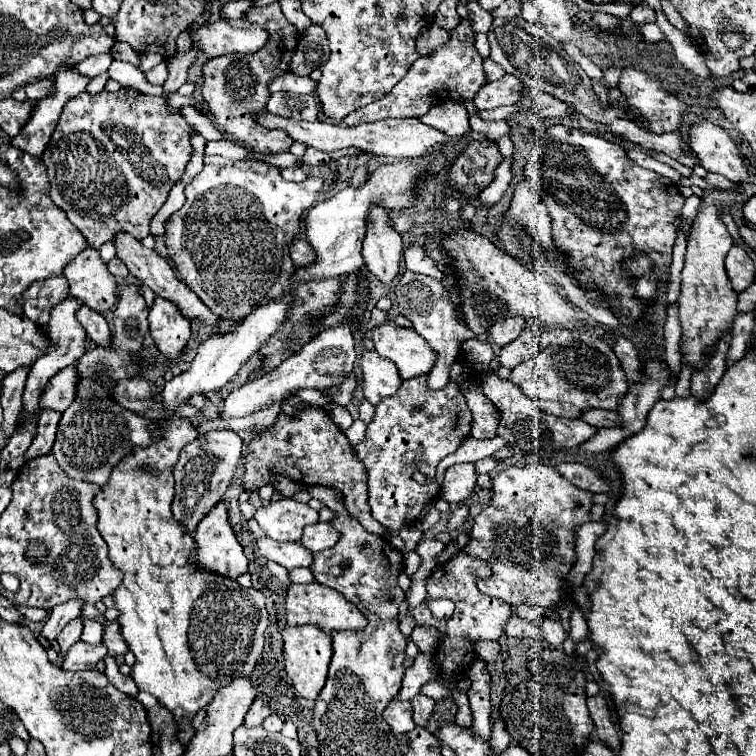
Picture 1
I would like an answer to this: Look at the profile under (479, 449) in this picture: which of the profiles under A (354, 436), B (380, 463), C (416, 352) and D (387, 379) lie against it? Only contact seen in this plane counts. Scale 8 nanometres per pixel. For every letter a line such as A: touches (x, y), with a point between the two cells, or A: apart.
A: apart
B: touches (444, 458)
C: apart
D: apart

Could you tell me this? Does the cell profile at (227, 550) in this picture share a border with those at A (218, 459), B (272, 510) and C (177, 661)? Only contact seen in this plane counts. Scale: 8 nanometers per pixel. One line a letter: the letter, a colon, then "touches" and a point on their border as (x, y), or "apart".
A: touches (205, 516)
B: apart
C: touches (202, 568)

